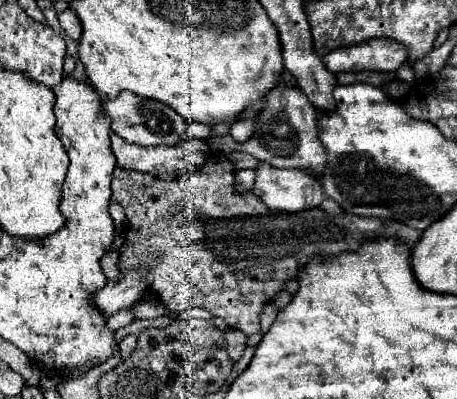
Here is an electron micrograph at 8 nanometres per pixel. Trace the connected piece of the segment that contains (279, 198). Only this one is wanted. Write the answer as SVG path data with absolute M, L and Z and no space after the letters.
M260 163L252 189L266 207L278 211L302 211L318 207L324 201L320 181L304 169L274 169Z

